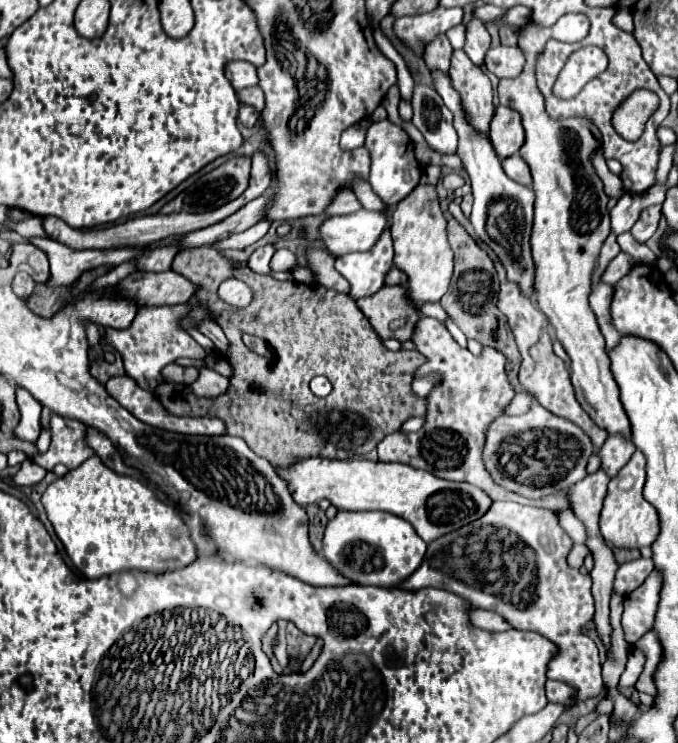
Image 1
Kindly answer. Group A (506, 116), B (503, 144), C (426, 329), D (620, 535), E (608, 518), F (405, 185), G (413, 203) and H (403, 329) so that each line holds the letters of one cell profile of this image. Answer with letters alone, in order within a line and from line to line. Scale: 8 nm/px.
A B
C
D E
F
G
H

